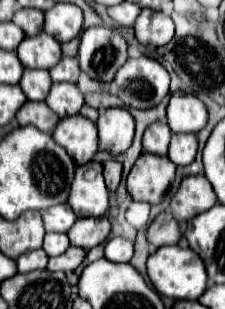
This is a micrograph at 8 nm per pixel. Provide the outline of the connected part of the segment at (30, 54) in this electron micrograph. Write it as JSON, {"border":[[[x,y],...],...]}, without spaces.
{"border":[[[41,31],[35,37],[25,37],[17,47],[17,57],[23,67],[29,69],[51,69],[59,63],[61,45],[53,35]]]}

